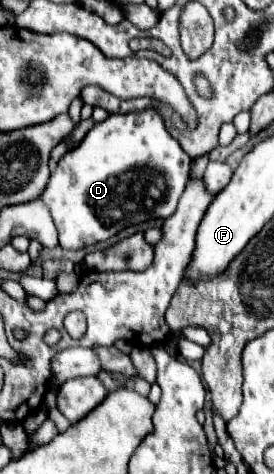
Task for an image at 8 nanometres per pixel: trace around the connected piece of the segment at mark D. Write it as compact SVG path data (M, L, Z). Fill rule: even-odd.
M156 109L132 111L124 115L110 115L106 121L96 123L84 141L68 151L52 173L42 201L48 205L54 225L64 249L84 249L114 237L118 231L150 221L168 219L178 205L178 199L188 183L192 159L182 151L180 143L166 131L162 115Z

